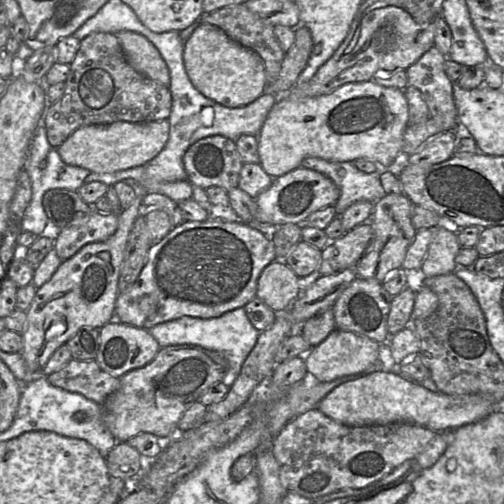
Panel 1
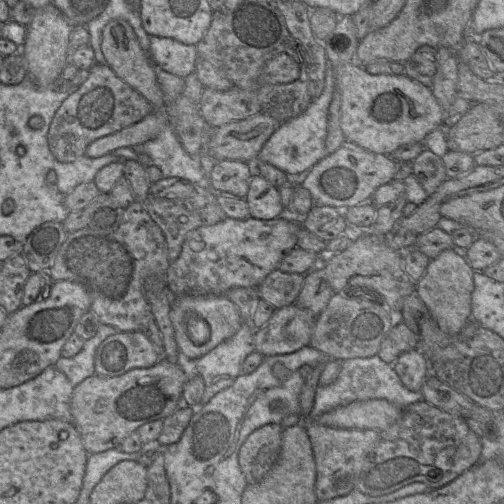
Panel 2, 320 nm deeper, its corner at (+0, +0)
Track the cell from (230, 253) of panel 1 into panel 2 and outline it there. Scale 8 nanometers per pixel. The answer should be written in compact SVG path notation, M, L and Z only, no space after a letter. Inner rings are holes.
M284 216L272 220L252 218L236 220L227 217L223 221L203 226L189 232L182 245L179 257L170 264L166 281L171 293L183 295L216 295L224 296L225 292L234 287L257 287L265 277L277 269L283 258L297 247L298 233L301 225Z

